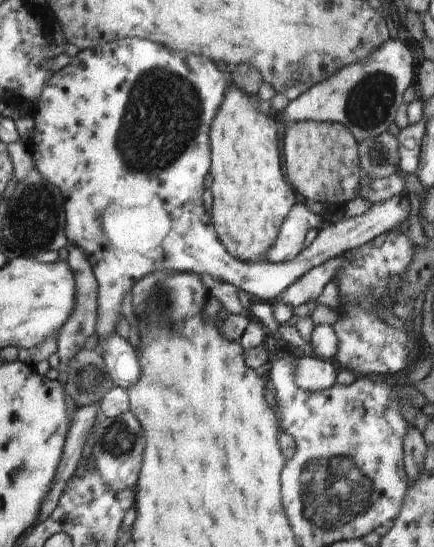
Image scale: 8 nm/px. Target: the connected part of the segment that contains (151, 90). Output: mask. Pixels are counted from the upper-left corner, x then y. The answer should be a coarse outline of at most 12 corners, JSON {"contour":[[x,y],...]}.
{"contour":[[123,38],[33,104],[33,164],[97,278],[100,339],[154,271],[274,304],[407,223],[396,195],[244,262],[202,194],[230,72]]}

